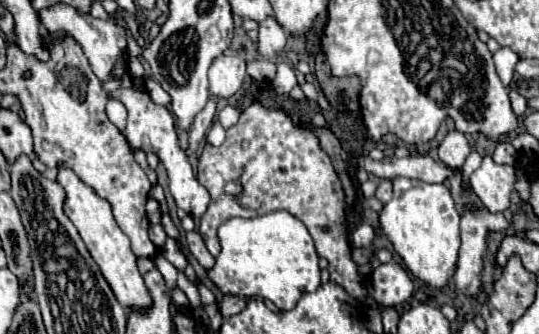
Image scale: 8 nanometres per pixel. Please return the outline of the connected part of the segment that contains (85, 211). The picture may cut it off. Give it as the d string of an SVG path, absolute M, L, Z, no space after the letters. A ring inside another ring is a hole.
M58 162L58 176L56 182L64 188L66 192L66 200L64 200L64 212L66 216L72 220L72 224L76 226L78 234L82 236L90 256L94 258L94 262L98 264L100 272L104 274L104 278L108 280L110 288L114 290L118 302L124 308L144 308L150 306L150 294L144 286L144 280L136 268L136 256L130 250L130 240L128 236L120 230L120 226L116 224L114 216L112 216L112 208L110 204L100 198L88 184L84 184L74 170L66 168L62 162Z

